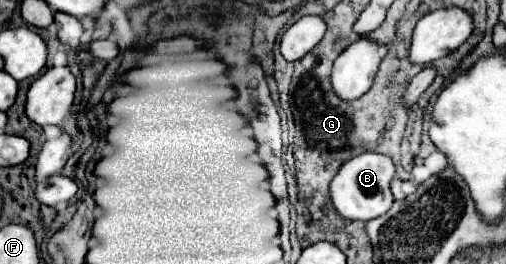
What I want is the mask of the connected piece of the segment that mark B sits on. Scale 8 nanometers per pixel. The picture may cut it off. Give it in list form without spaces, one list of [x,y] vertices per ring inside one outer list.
[[[362,153],[358,157],[352,157],[340,167],[340,171],[330,183],[330,195],[336,211],[346,219],[360,219],[360,221],[370,221],[384,215],[394,203],[390,193],[390,181],[394,179],[394,173],[396,173],[394,163],[386,155]]]

